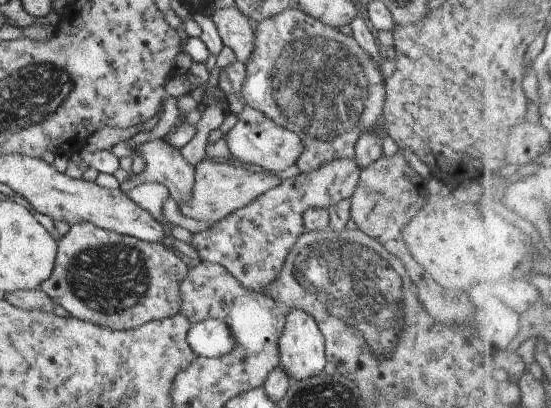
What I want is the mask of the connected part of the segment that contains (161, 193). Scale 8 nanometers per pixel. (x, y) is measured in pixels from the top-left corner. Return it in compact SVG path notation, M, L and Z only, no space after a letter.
M145 182L125 192L130 200L146 209L162 226L169 231L169 223L163 215L163 204L169 197L167 188L158 183Z

